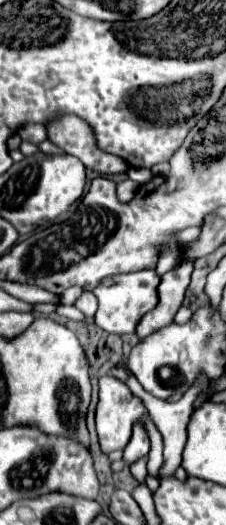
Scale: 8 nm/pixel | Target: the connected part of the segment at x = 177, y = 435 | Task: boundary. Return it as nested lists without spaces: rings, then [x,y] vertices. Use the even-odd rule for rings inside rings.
[[[124,364],[124,366],[126,366],[126,372],[128,372],[128,380],[126,380],[128,388],[130,388],[138,398],[142,398],[142,402],[148,406],[148,412],[150,412],[150,416],[152,416],[156,428],[162,432],[162,438],[164,438],[164,464],[162,464],[162,468],[160,468],[158,478],[174,476],[176,470],[178,470],[178,466],[180,466],[180,462],[182,462],[182,450],[184,450],[184,444],[186,444],[186,428],[188,428],[190,416],[192,416],[192,412],[194,412],[194,402],[198,400],[198,396],[202,394],[202,390],[208,388],[210,382],[208,382],[208,378],[200,376],[200,378],[196,378],[196,382],[188,388],[188,392],[186,392],[178,402],[166,402],[166,400],[154,398],[154,396],[150,396],[148,392],[144,392],[144,388],[140,386],[140,382],[138,382],[138,380],[134,378],[134,374],[128,370],[128,364]]]

